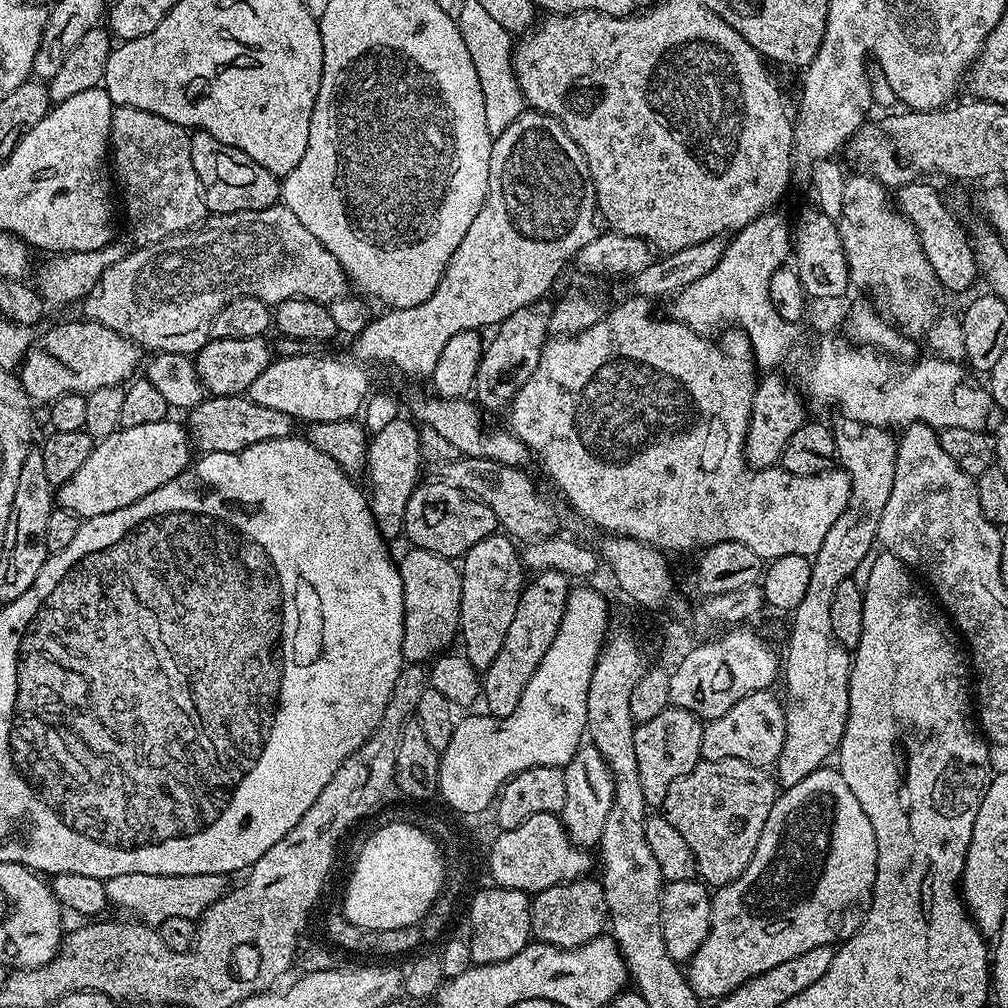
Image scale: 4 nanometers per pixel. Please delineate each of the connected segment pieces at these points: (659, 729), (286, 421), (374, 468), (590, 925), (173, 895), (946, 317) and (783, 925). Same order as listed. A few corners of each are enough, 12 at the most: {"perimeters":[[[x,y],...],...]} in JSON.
{"perimeters":[[[675,706],[636,725],[649,809],[700,763],[700,717]],[[247,395],[187,409],[197,453],[241,452],[293,435],[294,418]],[[420,428],[371,433],[370,507],[388,542],[403,533],[421,479]],[[599,879],[532,896],[539,943],[577,948],[605,931]],[[122,874],[108,903],[159,926],[195,921],[226,891],[225,877]],[[849,175],[851,283],[933,357],[963,361],[934,266],[889,189]],[[839,767],[777,795],[711,893],[704,1002],[862,926],[874,826]]]}

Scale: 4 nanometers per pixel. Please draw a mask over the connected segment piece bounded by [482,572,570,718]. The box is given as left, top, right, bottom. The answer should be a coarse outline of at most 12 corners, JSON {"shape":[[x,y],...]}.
{"shape":[[570,580],[525,583],[502,650],[482,673],[499,718],[518,710],[526,682],[558,634]]}

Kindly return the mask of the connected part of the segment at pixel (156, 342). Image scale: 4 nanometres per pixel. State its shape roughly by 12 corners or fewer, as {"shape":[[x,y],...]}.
{"shape":[[283,203],[129,251],[82,300],[191,357],[218,310],[327,306],[344,267]]}

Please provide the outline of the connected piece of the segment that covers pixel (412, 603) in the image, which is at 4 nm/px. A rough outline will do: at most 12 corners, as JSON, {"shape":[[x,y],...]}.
{"shape":[[430,550],[398,560],[402,654],[428,662],[457,639],[460,570]]}

